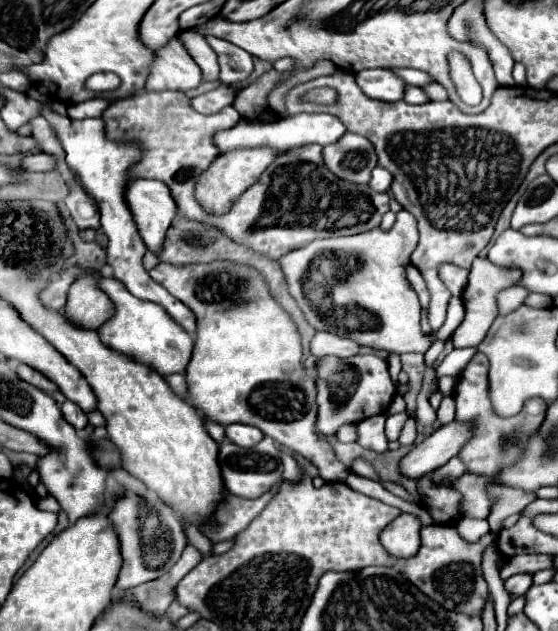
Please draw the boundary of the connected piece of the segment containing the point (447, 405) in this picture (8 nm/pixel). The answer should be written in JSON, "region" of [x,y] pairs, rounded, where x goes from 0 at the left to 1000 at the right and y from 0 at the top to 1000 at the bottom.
{"region":[[[797,628],[787,650],[783,650],[783,662],[790,666],[790,672],[801,672],[815,662],[815,634],[812,628]]]}

